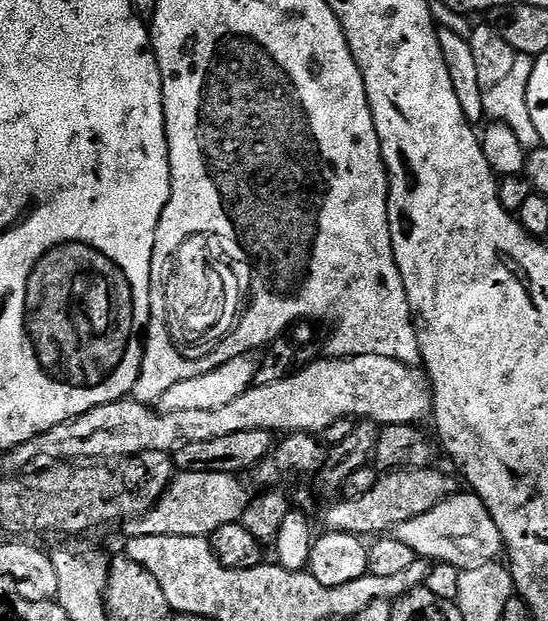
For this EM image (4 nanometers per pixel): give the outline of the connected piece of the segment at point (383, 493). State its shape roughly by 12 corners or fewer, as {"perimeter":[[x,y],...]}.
{"perimeter":[[430,466],[382,475],[325,512],[330,532],[392,533],[454,495]]}

